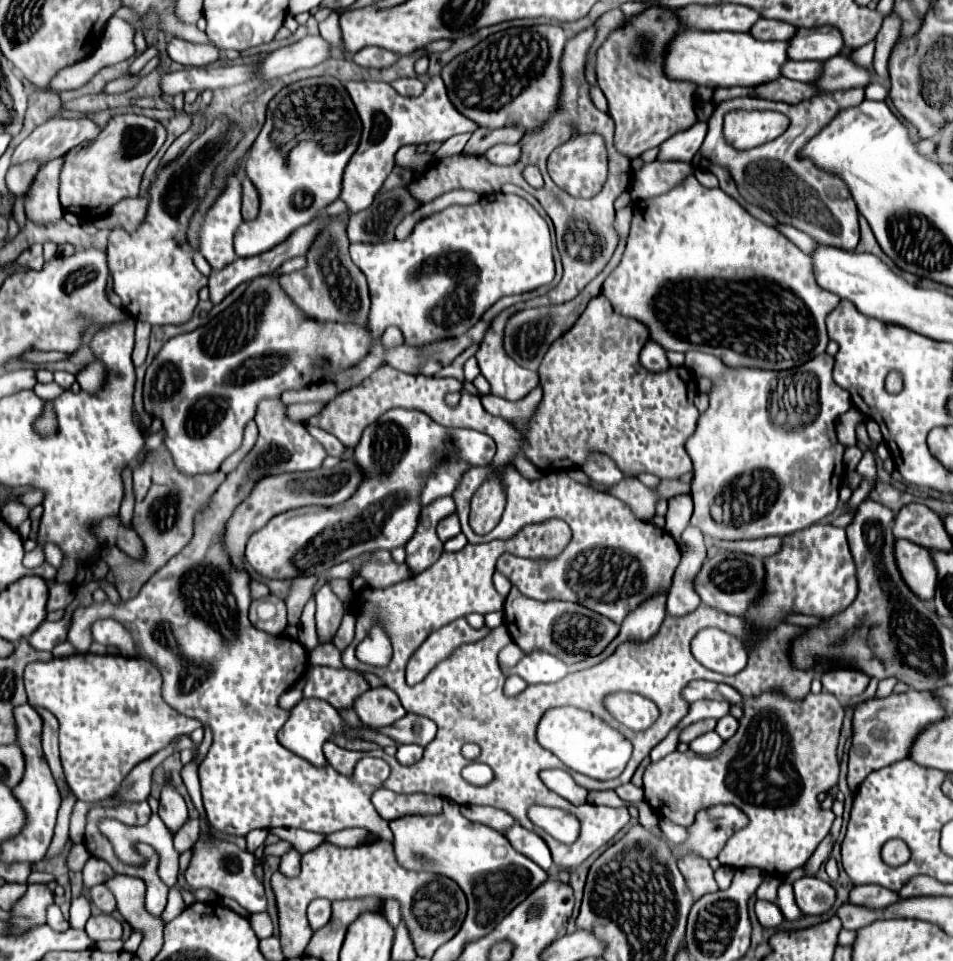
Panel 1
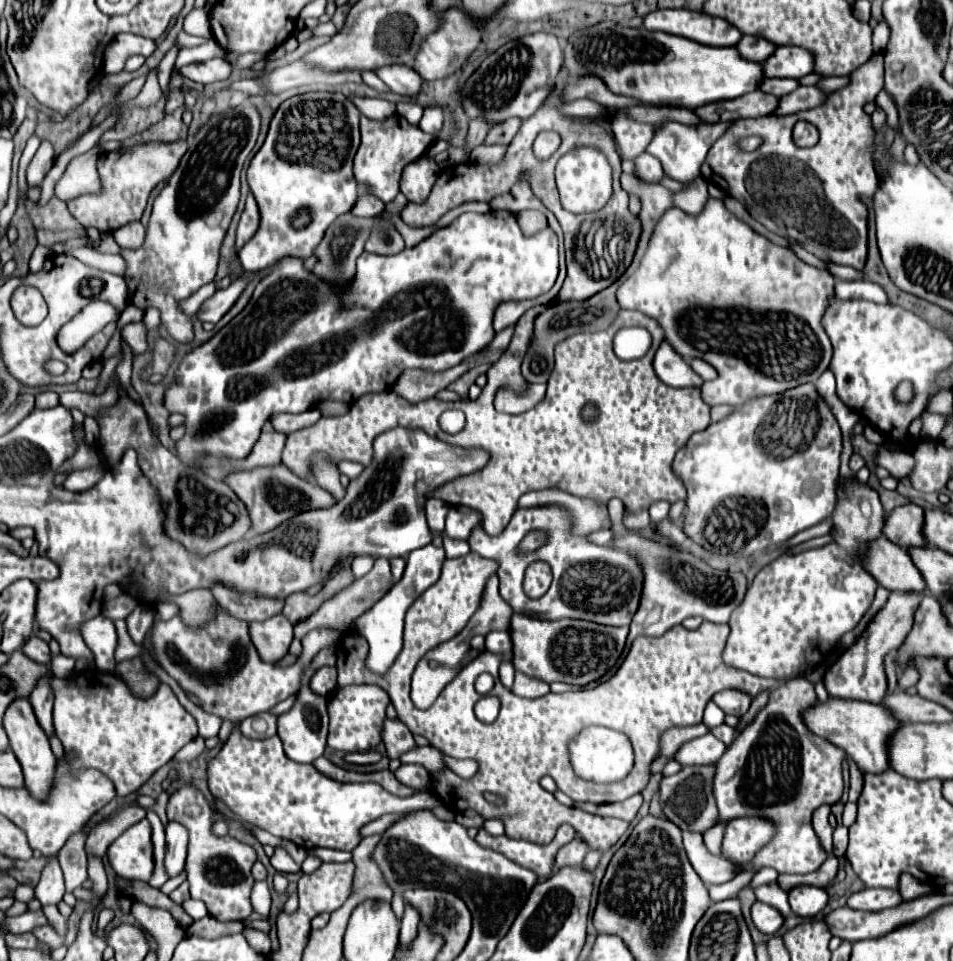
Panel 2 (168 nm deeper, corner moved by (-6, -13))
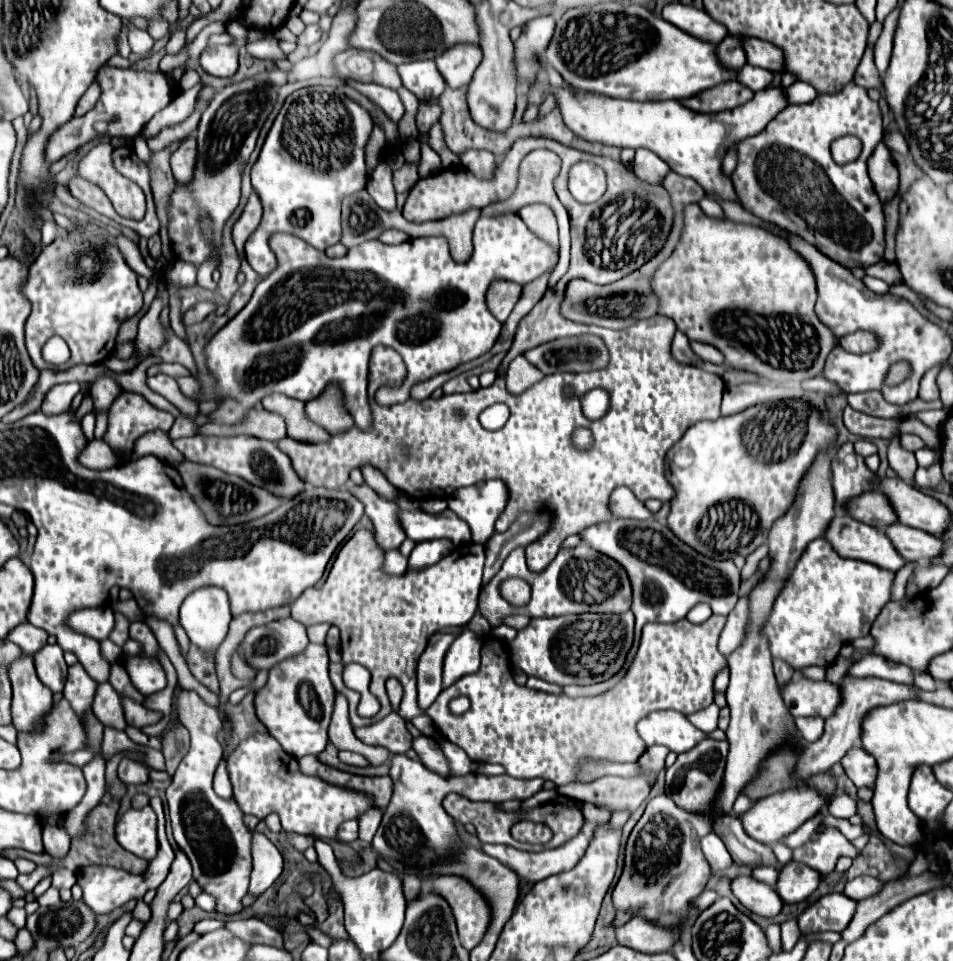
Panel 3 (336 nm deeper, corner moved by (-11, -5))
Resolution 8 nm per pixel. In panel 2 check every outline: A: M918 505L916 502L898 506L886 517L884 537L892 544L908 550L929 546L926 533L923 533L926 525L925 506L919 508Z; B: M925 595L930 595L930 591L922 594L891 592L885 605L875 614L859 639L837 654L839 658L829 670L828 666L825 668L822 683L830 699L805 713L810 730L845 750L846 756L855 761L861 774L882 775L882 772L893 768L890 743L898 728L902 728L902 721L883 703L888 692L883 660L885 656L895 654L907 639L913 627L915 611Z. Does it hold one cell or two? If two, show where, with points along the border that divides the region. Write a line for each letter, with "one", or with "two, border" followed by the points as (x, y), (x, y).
A: one
B: two, border (830, 698), (858, 699), (872, 703), (882, 703)

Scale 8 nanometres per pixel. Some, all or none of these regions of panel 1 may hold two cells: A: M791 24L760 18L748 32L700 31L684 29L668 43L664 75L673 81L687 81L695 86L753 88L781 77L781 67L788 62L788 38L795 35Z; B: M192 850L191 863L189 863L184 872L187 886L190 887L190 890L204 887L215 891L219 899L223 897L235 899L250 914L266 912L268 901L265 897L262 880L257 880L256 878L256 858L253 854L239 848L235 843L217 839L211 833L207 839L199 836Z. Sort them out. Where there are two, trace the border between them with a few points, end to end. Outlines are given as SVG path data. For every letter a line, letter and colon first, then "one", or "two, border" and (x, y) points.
A: two, border (748, 32), (763, 40), (786, 41)
B: one

